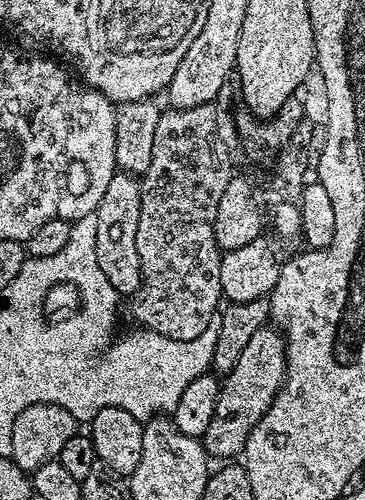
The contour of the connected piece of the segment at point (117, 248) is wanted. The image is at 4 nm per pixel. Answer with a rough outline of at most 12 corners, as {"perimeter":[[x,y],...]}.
{"perimeter":[[118,173],[94,214],[98,265],[117,296],[140,290],[140,184]]}

